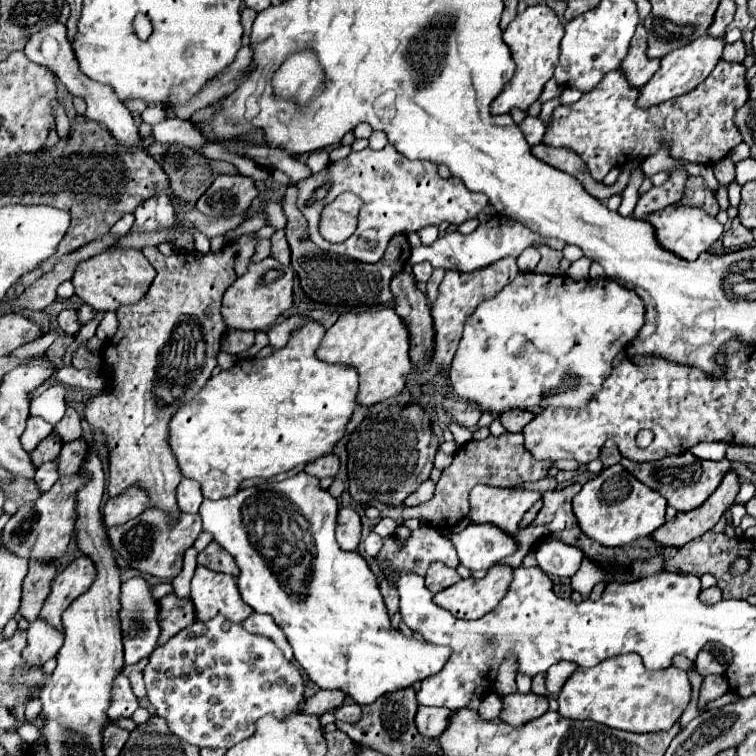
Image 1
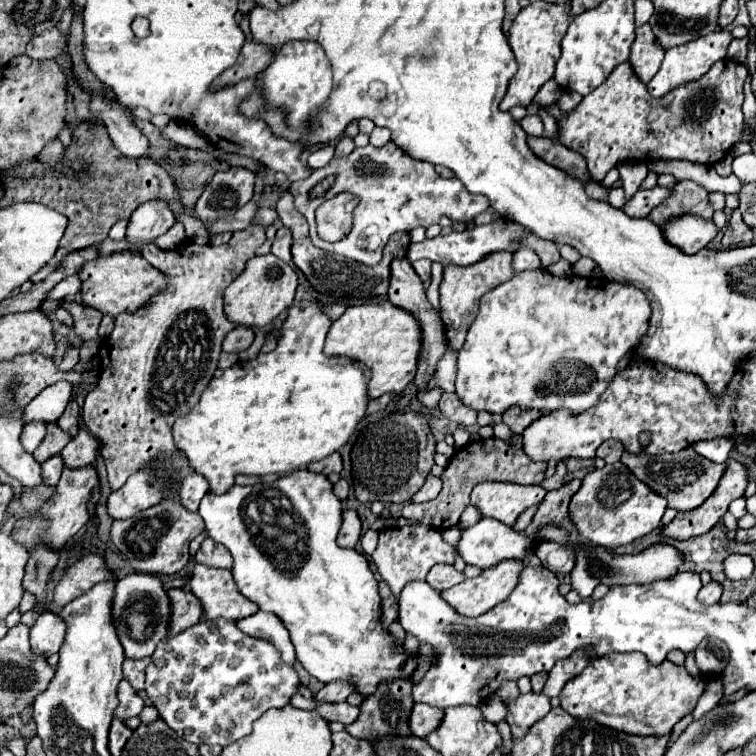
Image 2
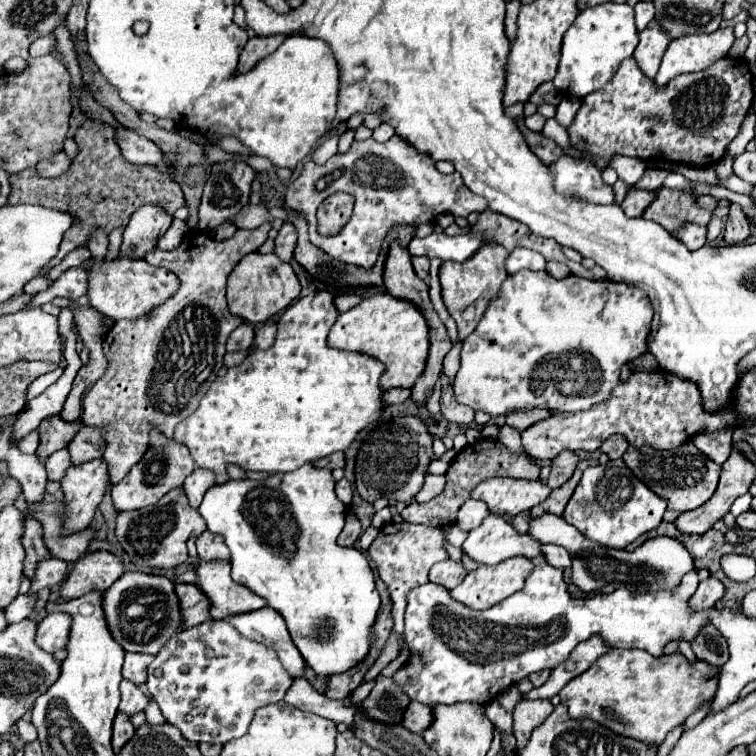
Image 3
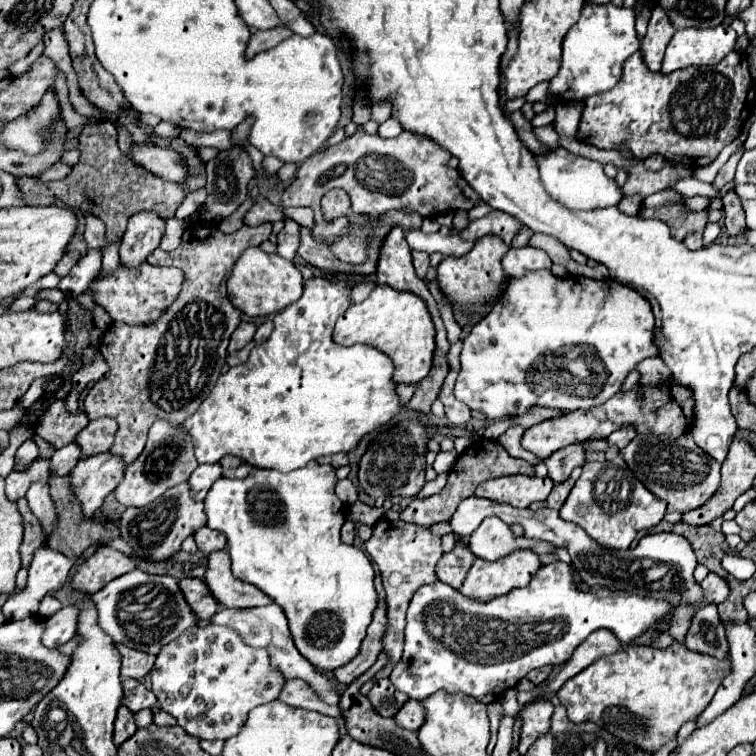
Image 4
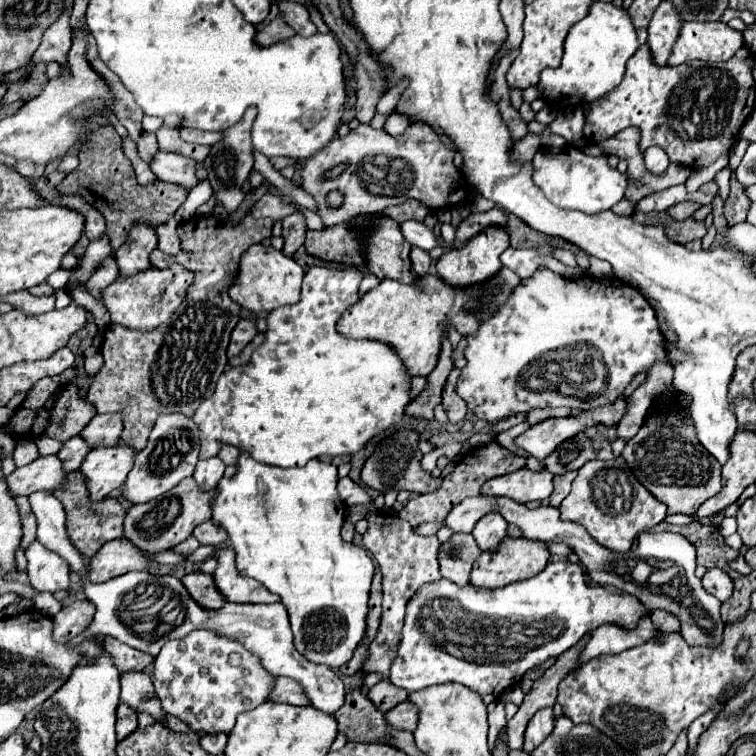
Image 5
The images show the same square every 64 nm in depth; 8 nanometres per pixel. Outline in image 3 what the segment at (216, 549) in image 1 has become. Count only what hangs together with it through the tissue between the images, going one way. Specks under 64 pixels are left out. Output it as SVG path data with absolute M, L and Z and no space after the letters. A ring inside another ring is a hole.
M208 530L198 536L196 548L198 548L198 556L202 560L214 560L214 558L228 560L230 558L230 552L228 552L228 546L224 544L224 540L220 540L220 536L212 536L212 532L208 532Z

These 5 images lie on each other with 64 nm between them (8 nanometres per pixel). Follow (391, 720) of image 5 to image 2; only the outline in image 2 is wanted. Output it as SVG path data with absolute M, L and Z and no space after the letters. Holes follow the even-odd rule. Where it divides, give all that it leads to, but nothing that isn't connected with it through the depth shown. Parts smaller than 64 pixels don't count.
M414 704L408 726L412 728L414 736L424 738L432 730L436 730L436 724L440 724L440 720L442 720L440 708L432 708L432 706L426 706L426 704Z

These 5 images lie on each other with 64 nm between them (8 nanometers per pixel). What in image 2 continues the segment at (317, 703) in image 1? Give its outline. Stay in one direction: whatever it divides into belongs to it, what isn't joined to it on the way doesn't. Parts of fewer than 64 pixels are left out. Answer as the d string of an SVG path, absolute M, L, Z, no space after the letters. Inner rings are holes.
M334 680L334 684L324 684L322 690L316 694L318 702L344 702L354 692L354 684L346 680Z

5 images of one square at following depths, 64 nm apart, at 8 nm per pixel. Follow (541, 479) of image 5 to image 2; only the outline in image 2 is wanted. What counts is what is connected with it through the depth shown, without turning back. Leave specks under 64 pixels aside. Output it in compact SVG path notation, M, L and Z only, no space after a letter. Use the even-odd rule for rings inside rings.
M482 482L474 486L470 502L480 508L482 516L496 518L508 526L514 526L520 512L536 506L544 500L546 490L536 484L496 484Z

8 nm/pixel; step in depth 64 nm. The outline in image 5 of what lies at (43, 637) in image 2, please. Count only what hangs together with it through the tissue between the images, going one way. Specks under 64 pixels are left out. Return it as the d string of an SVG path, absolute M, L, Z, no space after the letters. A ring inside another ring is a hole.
M76 600L64 606L54 616L54 640L56 642L70 642L78 634L82 634L94 616L94 604L90 600Z

